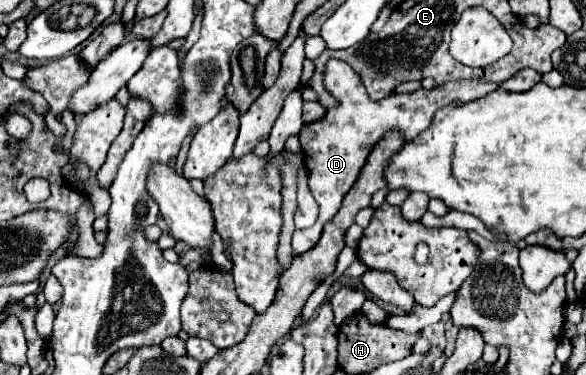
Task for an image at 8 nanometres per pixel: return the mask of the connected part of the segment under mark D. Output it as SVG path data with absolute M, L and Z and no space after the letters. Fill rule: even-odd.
M341 60L327 62L325 86L339 100L339 106L327 110L325 118L313 124L305 124L299 132L299 140L303 146L303 162L309 172L309 190L313 192L319 204L319 218L315 226L293 232L291 241L293 255L305 253L319 242L323 226L339 212L341 200L355 184L371 148L387 130L401 130L407 136L407 140L411 140L429 128L435 110L439 110L441 106L465 104L471 102L473 98L485 96L491 90L499 88L497 84L493 82L489 84L485 80L455 80L455 82L443 82L431 90L419 88L407 94L391 94L389 98L375 102L369 98L359 74L353 72L353 68L347 62Z

